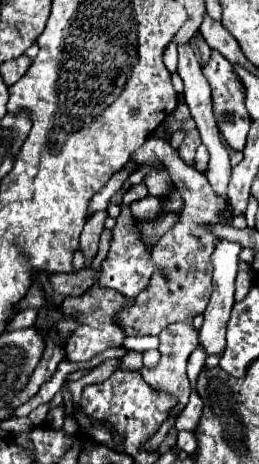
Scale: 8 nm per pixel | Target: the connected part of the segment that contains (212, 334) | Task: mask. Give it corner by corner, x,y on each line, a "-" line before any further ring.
221,240
219,248
215,250
213,258
213,294
211,302
207,304
207,310
203,312
203,326
199,328
199,346
205,350
207,356
211,354
221,354
225,350
225,328
229,322
229,314
233,308
233,292
235,292
235,276
237,276
237,264
239,264
239,252
241,246
235,242

